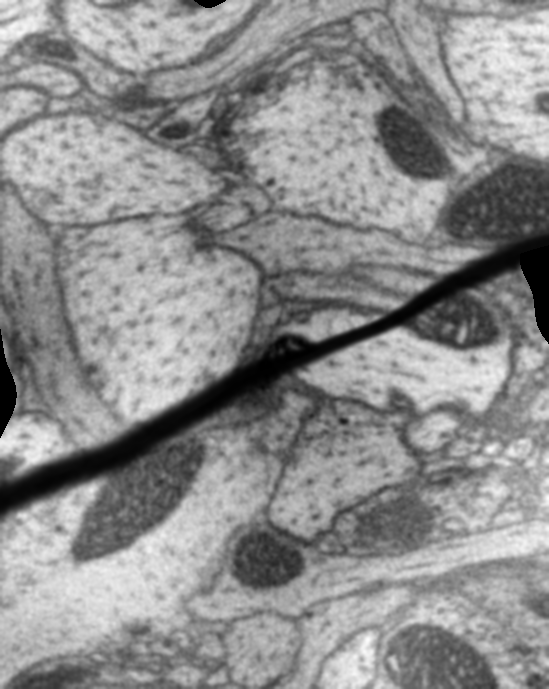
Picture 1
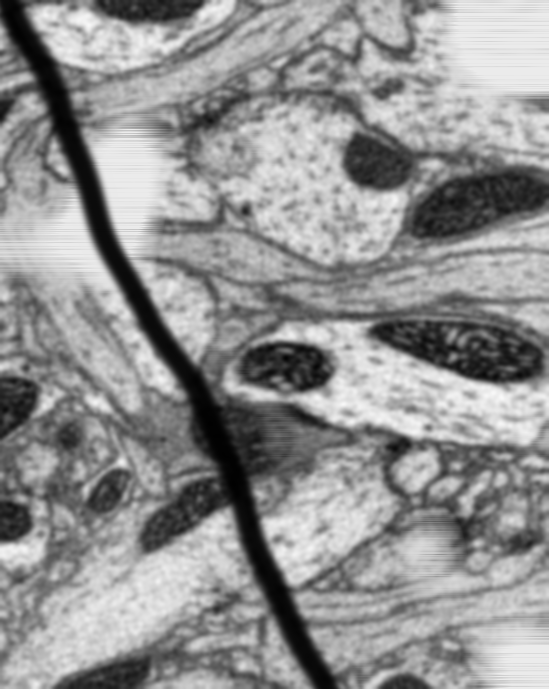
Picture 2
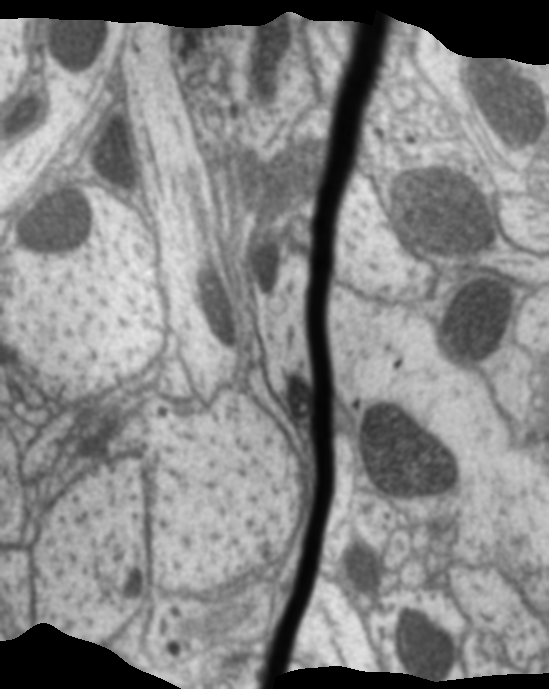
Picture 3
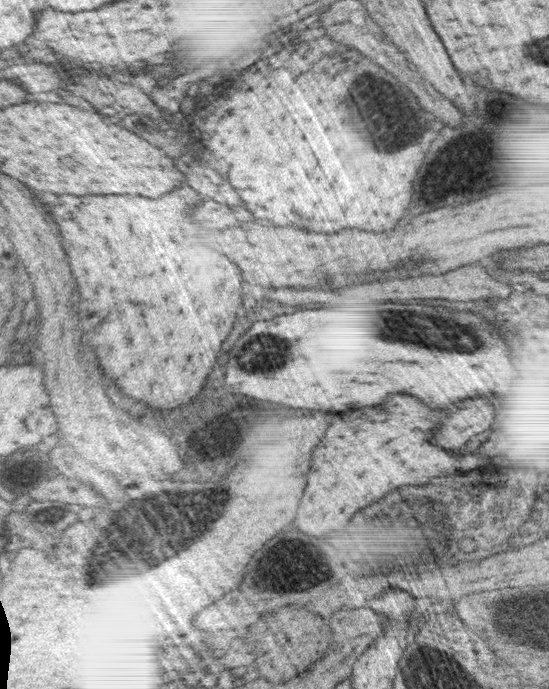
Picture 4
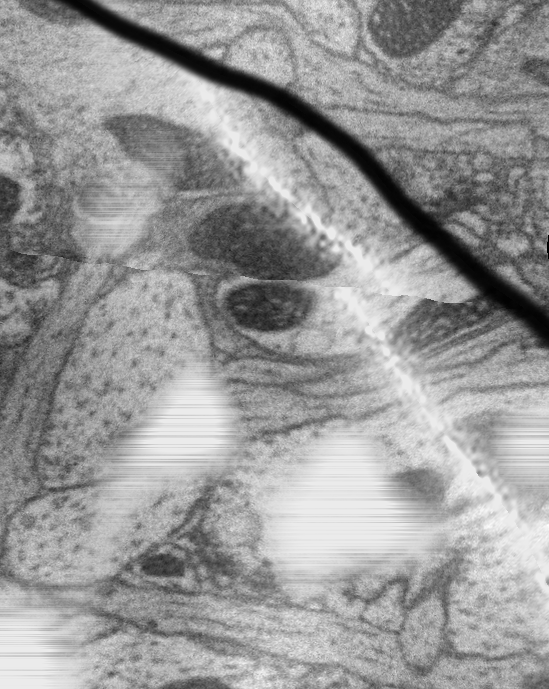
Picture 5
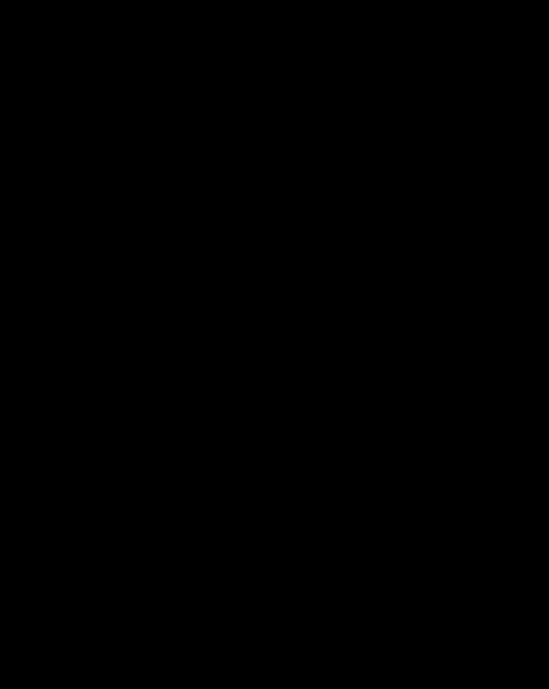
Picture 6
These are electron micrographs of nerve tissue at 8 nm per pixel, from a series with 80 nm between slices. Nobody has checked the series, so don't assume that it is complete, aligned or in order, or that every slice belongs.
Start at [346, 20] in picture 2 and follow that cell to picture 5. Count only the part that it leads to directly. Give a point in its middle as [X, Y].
[387, 611]

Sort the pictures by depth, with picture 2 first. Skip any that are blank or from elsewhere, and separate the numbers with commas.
2, 5, 1, 4, 3

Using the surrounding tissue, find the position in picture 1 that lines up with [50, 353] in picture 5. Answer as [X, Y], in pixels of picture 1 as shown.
[76, 397]

